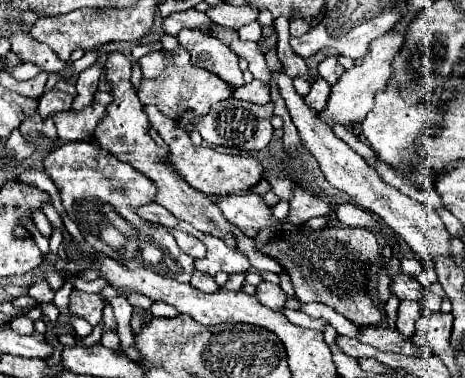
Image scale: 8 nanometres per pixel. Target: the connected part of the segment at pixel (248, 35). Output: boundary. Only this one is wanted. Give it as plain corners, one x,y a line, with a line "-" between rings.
254,20
252,24
242,26
242,32
238,34
238,38
240,38
242,42
258,42
258,40
262,38
262,28
260,28
260,24

